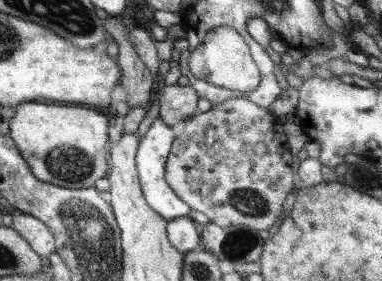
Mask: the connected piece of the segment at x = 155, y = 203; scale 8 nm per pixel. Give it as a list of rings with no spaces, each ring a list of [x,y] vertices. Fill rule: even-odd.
[[[160,117],[149,126],[146,133],[140,137],[140,142],[137,147],[136,167],[137,167],[137,181],[139,182],[141,193],[148,206],[155,210],[162,218],[170,220],[173,218],[180,218],[180,216],[187,216],[188,205],[184,204],[167,185],[165,181],[165,164],[170,154],[170,146],[172,146],[174,134],[168,128],[166,122]]]

